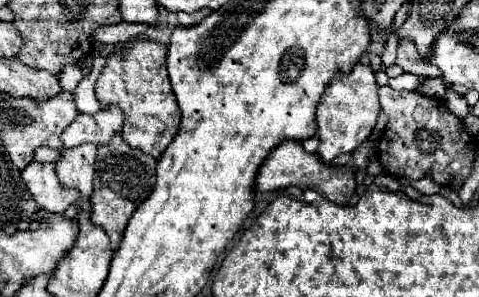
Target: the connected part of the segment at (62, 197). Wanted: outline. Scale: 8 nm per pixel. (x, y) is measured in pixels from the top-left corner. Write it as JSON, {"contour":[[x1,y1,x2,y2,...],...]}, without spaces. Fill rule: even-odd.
{"contour":[[31,161,21,171,21,179,27,183,35,201,49,213,63,213,71,203,79,199,77,189,63,189,55,175,53,163]]}

